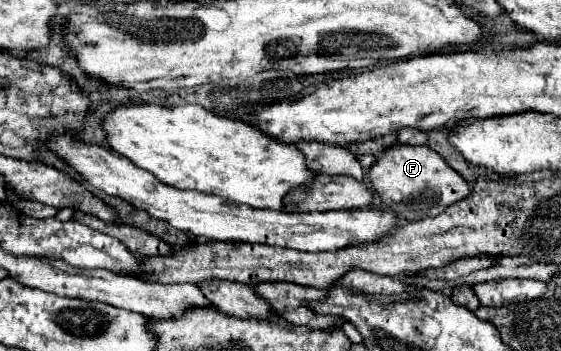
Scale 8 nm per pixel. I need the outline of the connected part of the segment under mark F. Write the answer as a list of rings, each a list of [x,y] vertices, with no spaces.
[[[392,145],[388,147],[368,171],[372,189],[380,195],[398,217],[406,221],[420,221],[442,213],[454,201],[460,201],[470,193],[470,183],[458,175],[436,151],[430,147],[410,147],[410,145]]]

